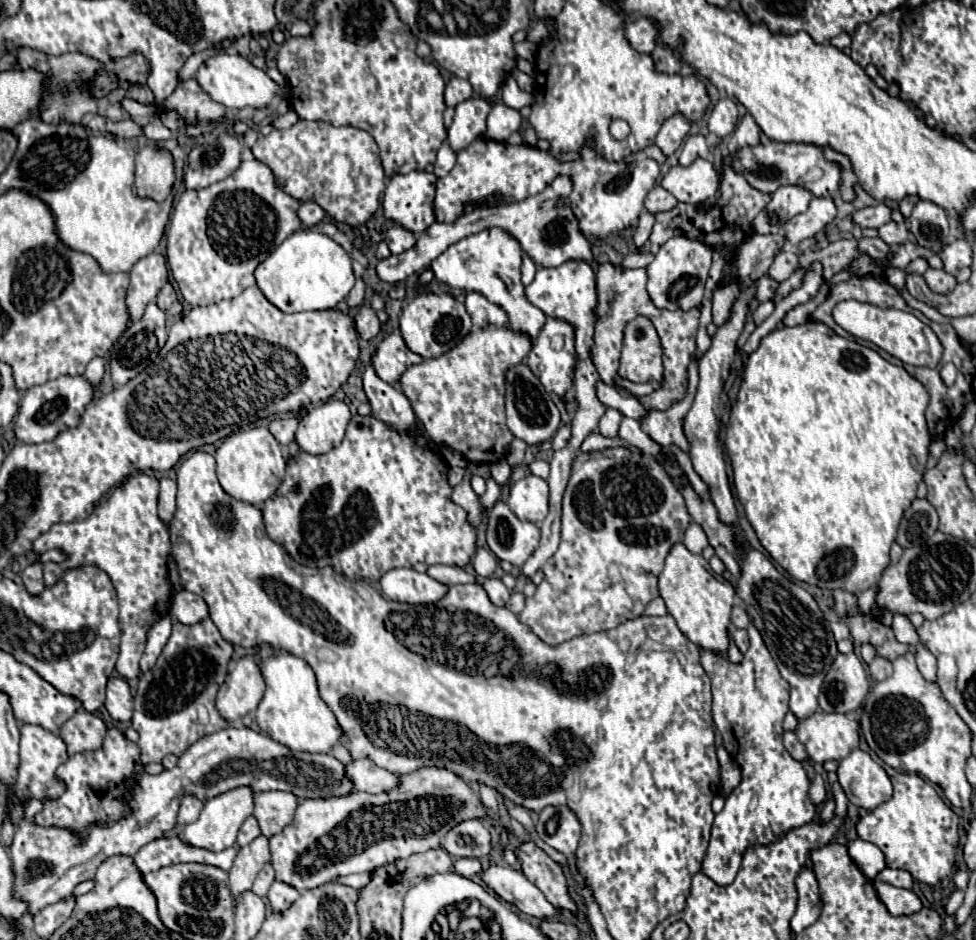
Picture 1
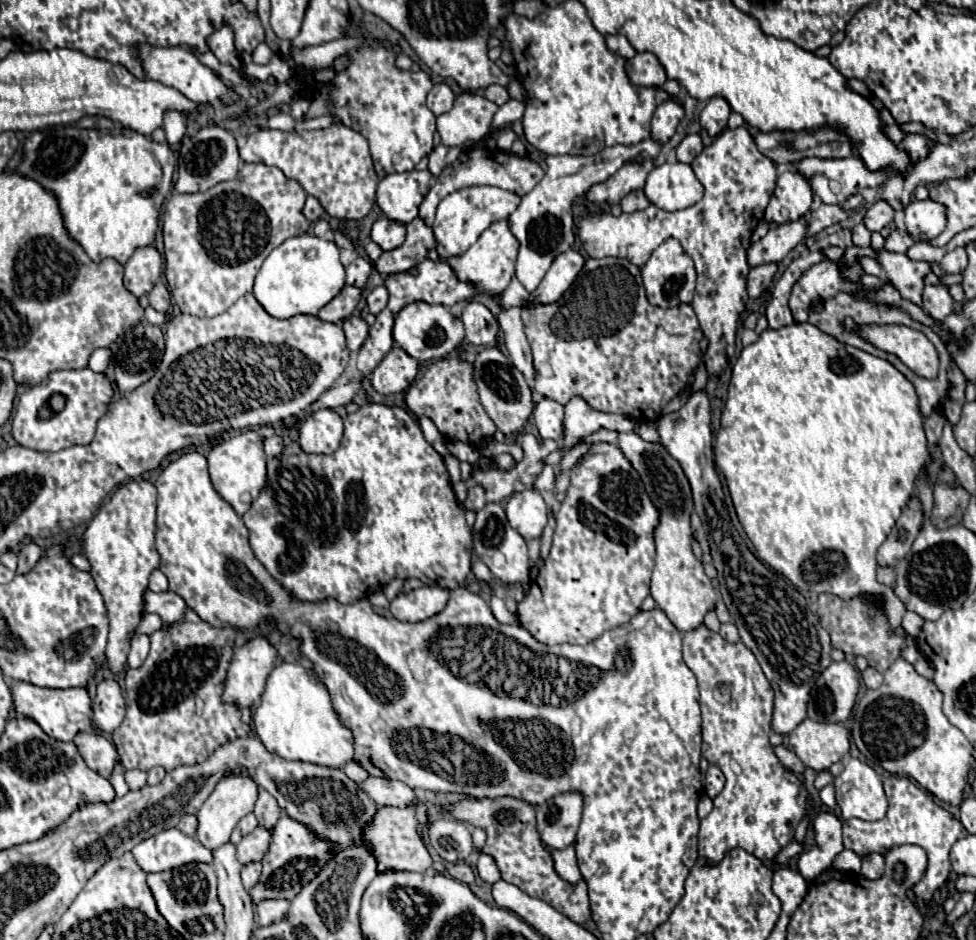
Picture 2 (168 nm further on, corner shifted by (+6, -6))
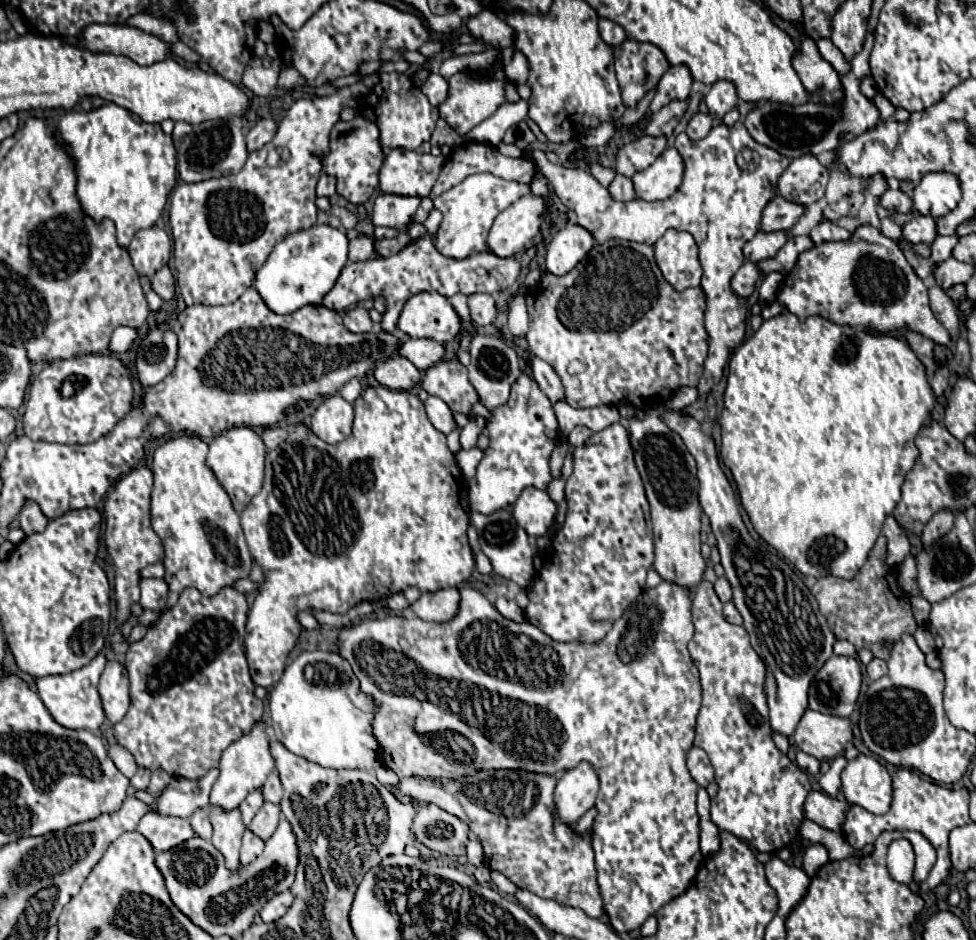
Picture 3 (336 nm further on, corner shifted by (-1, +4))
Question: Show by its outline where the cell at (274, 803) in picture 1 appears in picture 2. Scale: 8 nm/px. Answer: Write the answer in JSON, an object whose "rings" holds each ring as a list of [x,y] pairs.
{"rings":[[[263,788],[259,790],[259,798],[257,798],[257,804],[255,804],[255,816],[257,816],[259,824],[269,828],[269,830],[281,818],[281,808],[277,806],[277,800],[269,792],[265,792]]]}

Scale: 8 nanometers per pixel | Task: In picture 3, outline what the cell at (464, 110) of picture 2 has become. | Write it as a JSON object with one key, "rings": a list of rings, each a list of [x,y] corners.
{"rings":[[[500,66],[494,72],[494,80],[490,80],[490,82],[478,82],[468,72],[458,72],[448,78],[448,84],[450,84],[450,92],[448,92],[448,98],[440,104],[440,118],[446,120],[458,134],[470,132],[474,126],[478,126],[480,122],[490,118],[498,110],[498,106],[502,106],[506,102],[504,72]]]}

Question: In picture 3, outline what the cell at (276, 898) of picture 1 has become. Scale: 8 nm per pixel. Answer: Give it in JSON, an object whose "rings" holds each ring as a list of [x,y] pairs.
{"rings":[[[290,890],[282,892],[282,894],[276,894],[274,898],[270,898],[264,908],[260,910],[260,916],[264,922],[276,922],[278,918],[282,918],[286,914],[286,910],[292,906],[294,902],[294,896]]]}

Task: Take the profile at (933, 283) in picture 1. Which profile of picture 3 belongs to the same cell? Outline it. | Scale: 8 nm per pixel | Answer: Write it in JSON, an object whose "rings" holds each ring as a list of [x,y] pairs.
{"rings":[[[930,286],[930,306],[932,312],[936,314],[936,318],[948,328],[948,332],[952,334],[952,340],[958,338],[960,334],[960,320],[958,320],[958,312],[956,312],[956,304],[954,300],[946,294],[944,288],[940,286]]]}

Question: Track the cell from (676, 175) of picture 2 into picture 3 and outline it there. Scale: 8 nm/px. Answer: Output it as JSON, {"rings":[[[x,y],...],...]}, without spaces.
{"rings":[[[666,148],[654,164],[646,170],[636,172],[632,182],[636,186],[636,194],[642,200],[666,200],[670,198],[682,184],[684,178],[684,160],[676,148]]]}

